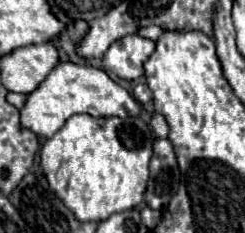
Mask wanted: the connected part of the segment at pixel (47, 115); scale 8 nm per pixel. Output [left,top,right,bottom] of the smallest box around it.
[21,63,141,137]

